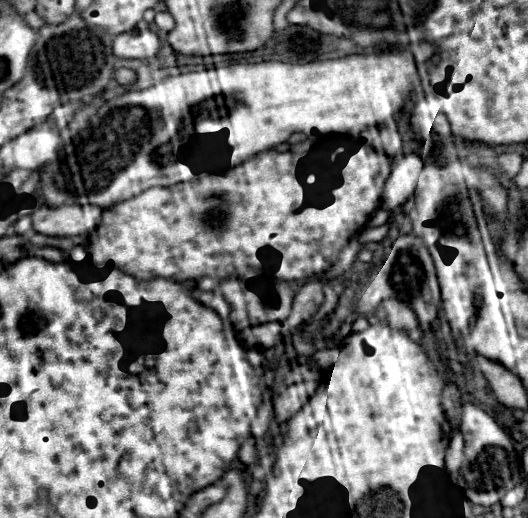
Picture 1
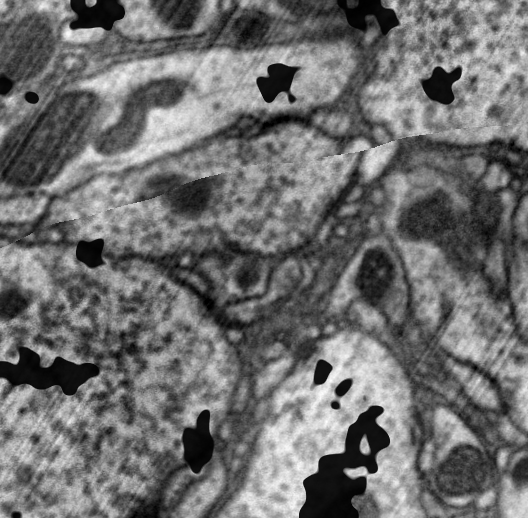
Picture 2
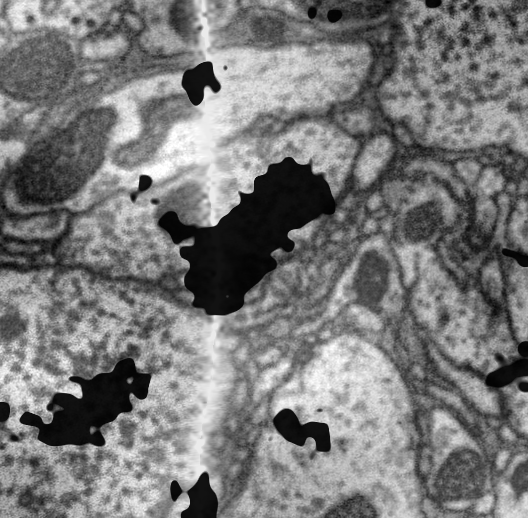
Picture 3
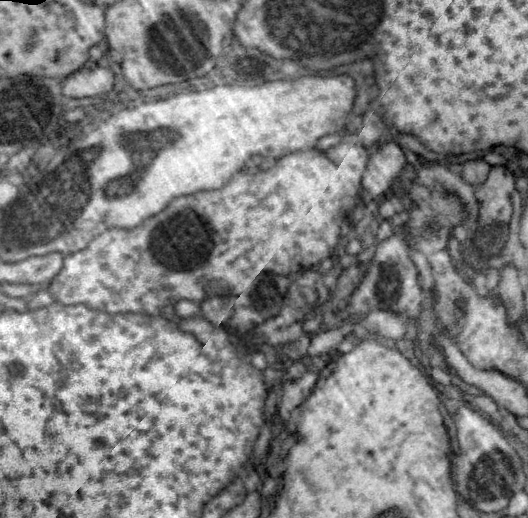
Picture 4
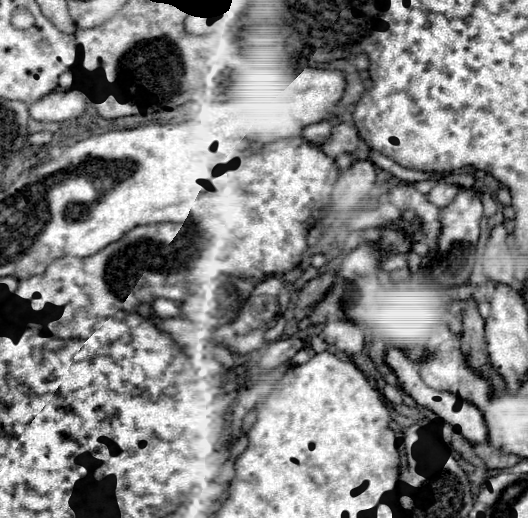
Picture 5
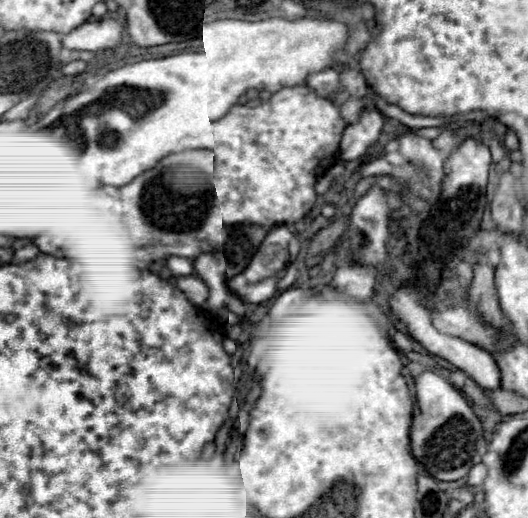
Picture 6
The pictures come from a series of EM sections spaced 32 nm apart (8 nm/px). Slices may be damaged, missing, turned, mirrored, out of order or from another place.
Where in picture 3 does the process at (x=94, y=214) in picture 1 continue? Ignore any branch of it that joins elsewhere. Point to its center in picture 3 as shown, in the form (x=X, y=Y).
(x=49, y=227)

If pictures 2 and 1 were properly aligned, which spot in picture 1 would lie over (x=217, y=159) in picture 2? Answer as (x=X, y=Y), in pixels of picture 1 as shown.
(x=268, y=174)

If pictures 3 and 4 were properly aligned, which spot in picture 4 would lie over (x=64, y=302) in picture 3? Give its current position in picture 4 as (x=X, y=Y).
(x=65, y=341)

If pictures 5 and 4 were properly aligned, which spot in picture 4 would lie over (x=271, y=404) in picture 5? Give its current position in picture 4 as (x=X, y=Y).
(x=317, y=395)

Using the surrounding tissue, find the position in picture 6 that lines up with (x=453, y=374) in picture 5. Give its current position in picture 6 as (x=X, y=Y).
(x=464, y=320)

